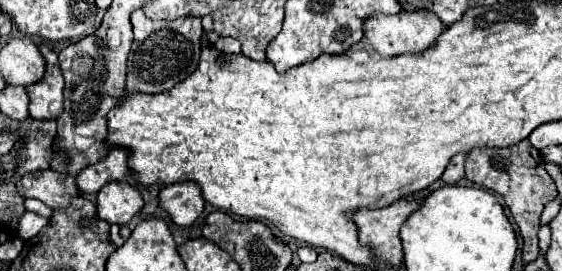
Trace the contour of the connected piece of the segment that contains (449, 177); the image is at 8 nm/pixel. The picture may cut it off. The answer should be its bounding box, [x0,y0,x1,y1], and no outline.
[441,153,467,185]

